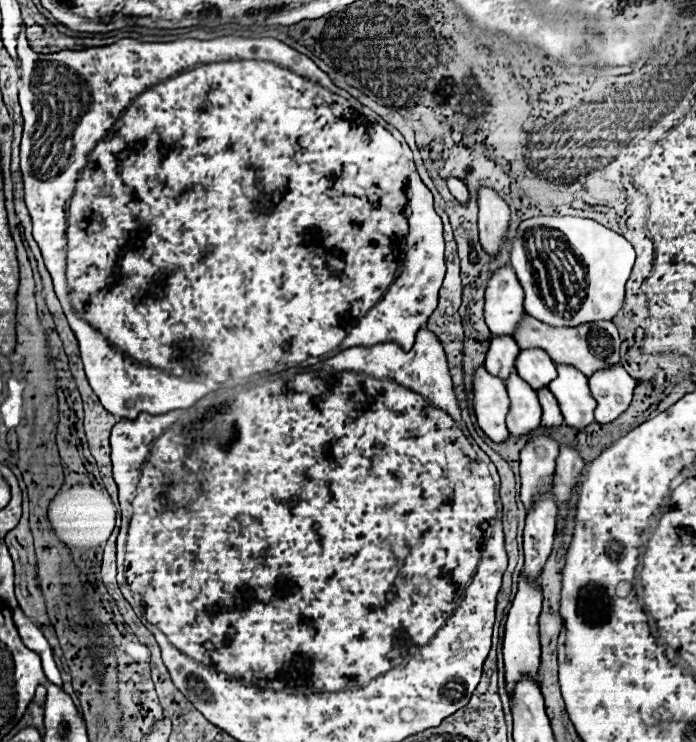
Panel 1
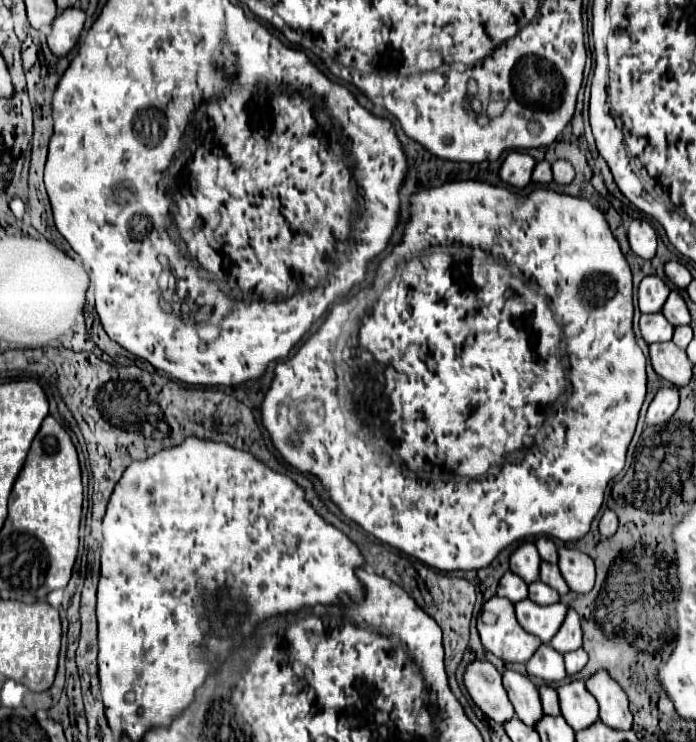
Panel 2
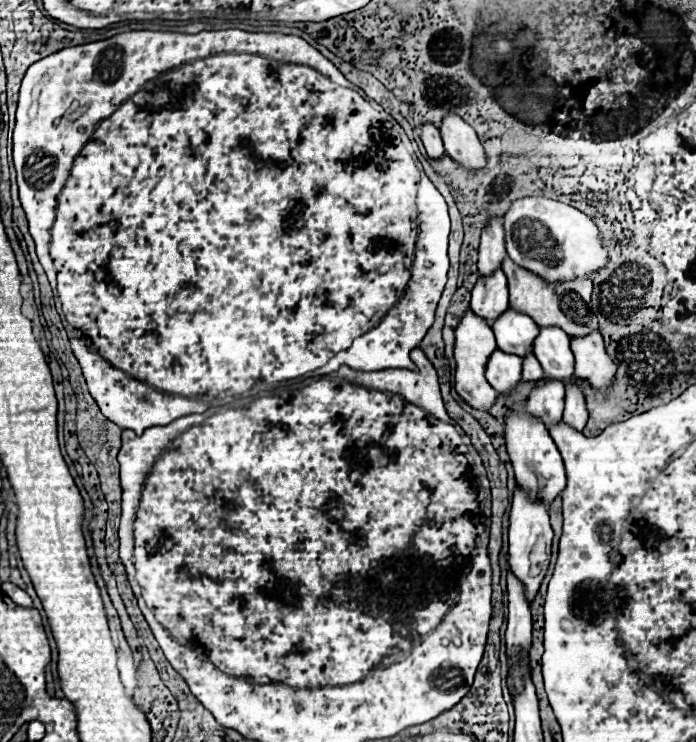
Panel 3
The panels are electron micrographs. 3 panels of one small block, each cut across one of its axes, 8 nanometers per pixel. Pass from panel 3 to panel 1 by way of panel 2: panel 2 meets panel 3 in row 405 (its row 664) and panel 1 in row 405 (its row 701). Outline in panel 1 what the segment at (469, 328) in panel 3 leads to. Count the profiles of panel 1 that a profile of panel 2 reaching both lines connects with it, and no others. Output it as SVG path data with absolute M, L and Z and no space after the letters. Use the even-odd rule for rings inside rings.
M478 366L474 370L472 388L474 388L474 412L478 426L494 442L508 440L504 420L510 408L510 400L506 394L504 380L492 376L484 366Z

